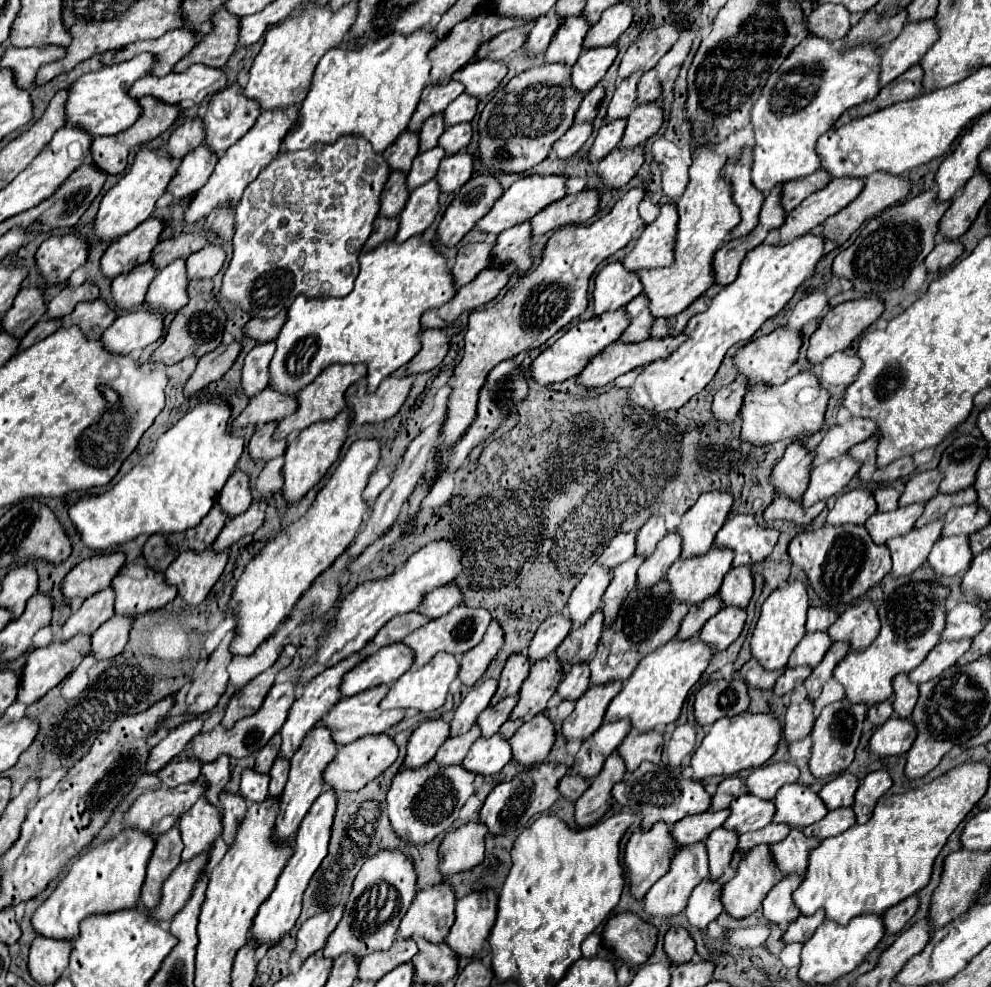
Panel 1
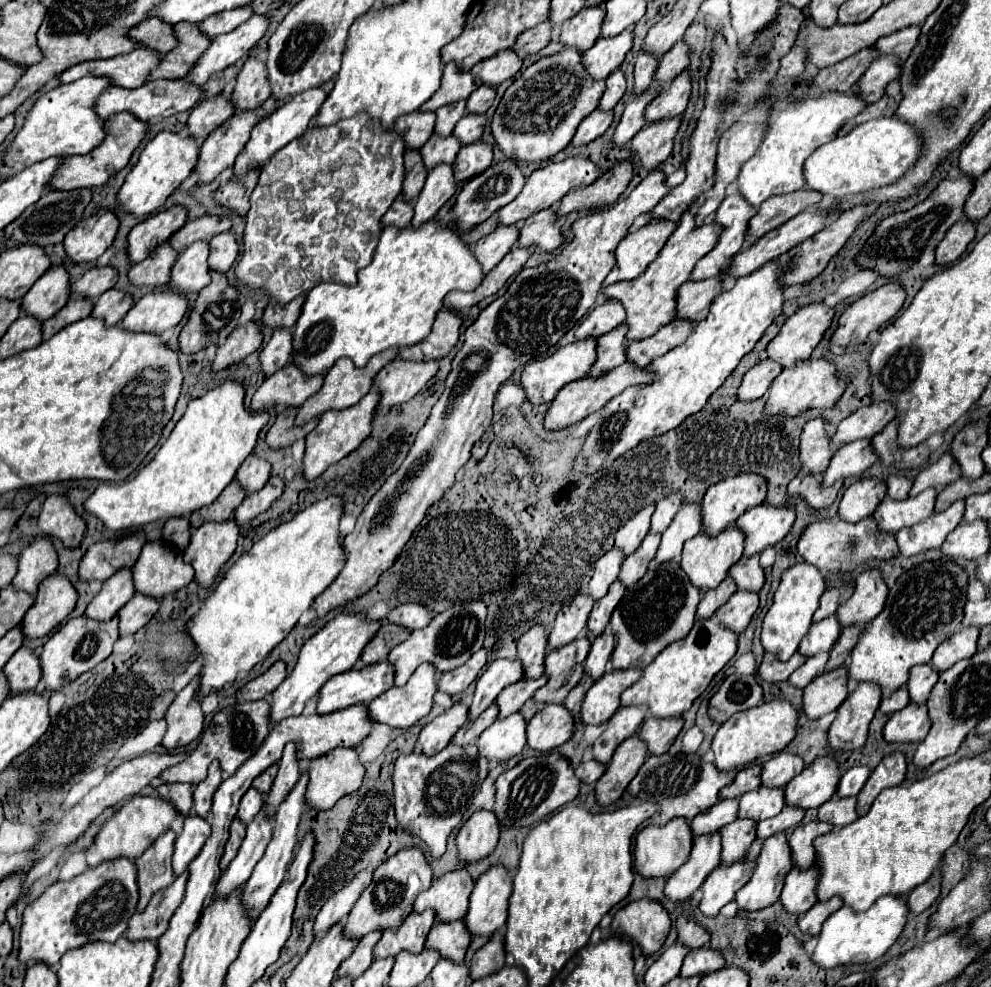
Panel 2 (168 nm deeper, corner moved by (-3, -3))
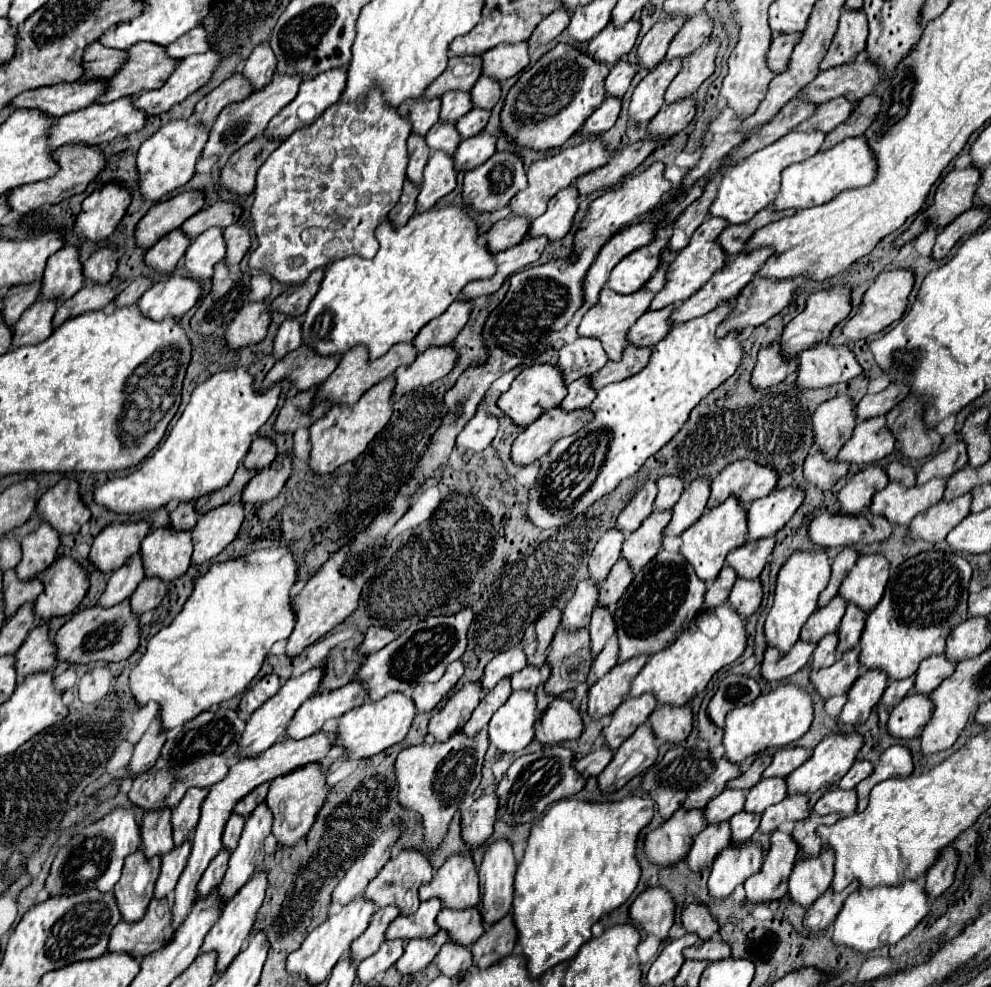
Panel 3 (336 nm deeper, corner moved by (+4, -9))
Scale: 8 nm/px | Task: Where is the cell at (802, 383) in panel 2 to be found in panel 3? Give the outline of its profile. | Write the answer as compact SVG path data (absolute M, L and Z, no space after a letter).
M831 341L801 351L799 361L797 387L801 389L815 389L849 381L863 371L855 359L855 353L847 345L831 345Z

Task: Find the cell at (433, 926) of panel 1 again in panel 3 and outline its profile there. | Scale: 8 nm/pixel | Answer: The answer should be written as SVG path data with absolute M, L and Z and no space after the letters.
M451 855L429 883L419 889L419 899L441 897L447 909L467 909L479 903L479 875L471 855Z

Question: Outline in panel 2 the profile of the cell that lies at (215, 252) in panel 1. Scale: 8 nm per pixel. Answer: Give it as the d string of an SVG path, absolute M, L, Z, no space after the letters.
M220 233L210 241L208 265L220 273L226 273L238 257L238 243L232 233Z

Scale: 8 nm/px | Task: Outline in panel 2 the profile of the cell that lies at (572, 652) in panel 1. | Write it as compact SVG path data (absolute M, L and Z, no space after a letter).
M618 581L618 583L612 583L612 587L608 589L608 593L606 593L600 601L594 603L592 613L590 613L590 617L588 617L588 625L586 625L588 631L592 633L592 637L598 637L598 635L604 633L604 629L608 627L608 619L610 619L614 607L618 605L618 601L622 599L624 591L626 591L626 589L622 587L620 581Z

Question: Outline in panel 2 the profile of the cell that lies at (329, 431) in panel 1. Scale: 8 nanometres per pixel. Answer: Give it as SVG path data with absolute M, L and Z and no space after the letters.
M370 391L366 397L362 397L356 405L342 409L342 411L326 411L318 425L306 435L306 451L304 451L304 477L306 481L318 479L332 463L338 463L342 457L346 457L350 451L358 449L358 445L368 437L372 431L372 417L378 403L376 391Z

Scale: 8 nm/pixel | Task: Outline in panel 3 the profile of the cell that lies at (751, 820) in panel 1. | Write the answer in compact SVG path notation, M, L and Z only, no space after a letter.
M771 777L761 779L747 795L745 811L749 813L763 813L767 807L783 801L787 797L787 783L785 777Z

